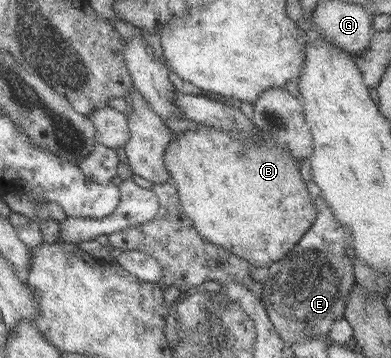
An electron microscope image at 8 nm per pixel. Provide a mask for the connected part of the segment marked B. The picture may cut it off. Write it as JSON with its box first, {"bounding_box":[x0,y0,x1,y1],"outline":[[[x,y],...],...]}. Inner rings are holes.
{"bounding_box":[164,125,317,269],"outline":[[[206,125],[202,129],[196,129],[196,131],[175,134],[172,141],[168,143],[168,147],[166,147],[166,153],[164,153],[166,169],[176,185],[184,213],[193,221],[194,229],[198,230],[199,235],[204,237],[204,240],[210,241],[210,243],[218,245],[218,247],[222,247],[222,249],[226,249],[230,253],[234,253],[240,259],[249,261],[254,269],[270,266],[274,262],[281,261],[300,242],[300,239],[304,237],[304,233],[312,227],[312,222],[317,216],[317,207],[313,197],[306,189],[307,184],[299,172],[300,161],[292,157],[290,153],[282,151],[282,147],[276,143],[276,137],[272,137],[272,133],[270,135],[268,133],[260,133],[258,129],[257,133],[260,141],[248,141],[242,135],[230,135],[230,133],[222,131],[222,129]]]}

